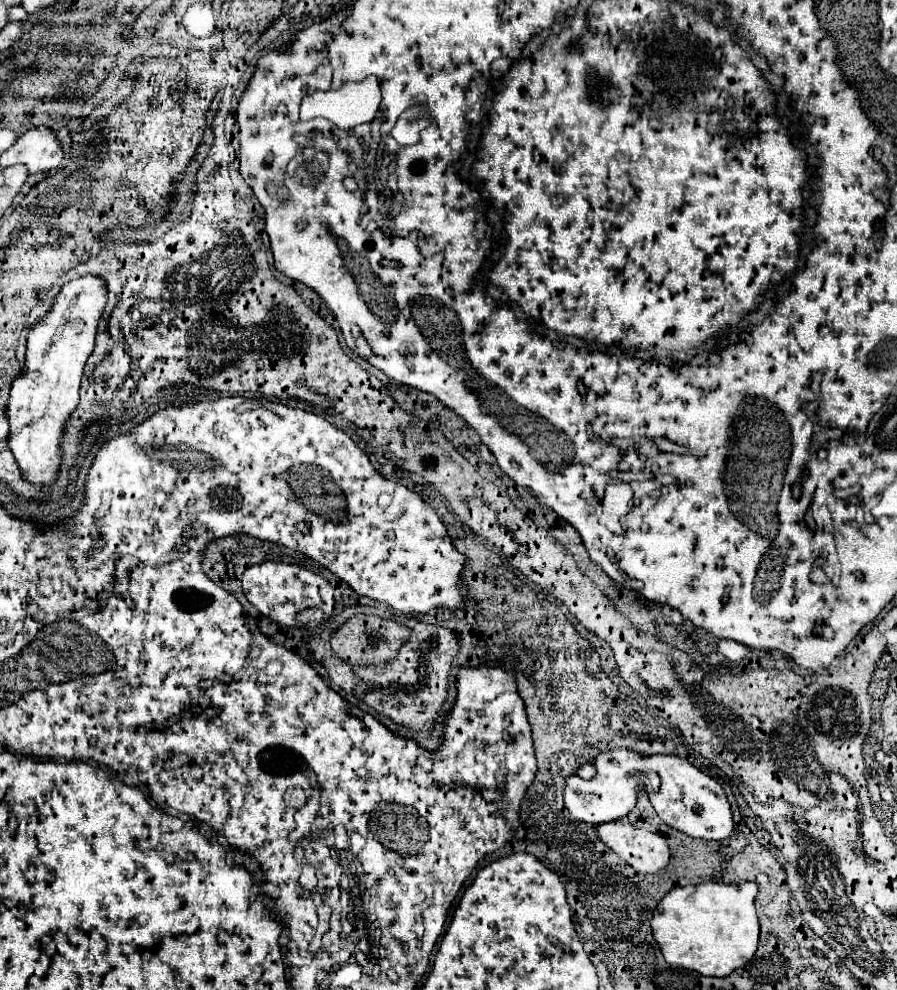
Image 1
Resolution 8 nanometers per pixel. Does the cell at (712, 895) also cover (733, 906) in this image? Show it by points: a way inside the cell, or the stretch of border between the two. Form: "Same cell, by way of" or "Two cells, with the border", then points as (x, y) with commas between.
Same cell, by way of (722, 898)

